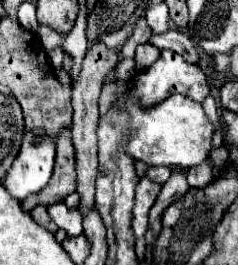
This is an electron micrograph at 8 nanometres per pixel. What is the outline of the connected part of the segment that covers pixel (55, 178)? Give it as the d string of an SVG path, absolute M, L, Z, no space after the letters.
M64 127L64 131L58 133L58 141L56 141L56 163L54 163L54 173L50 177L50 183L26 197L22 201L22 209L30 211L36 205L52 205L52 203L60 203L64 201L70 193L76 191L76 157L74 157L74 145L72 145L72 135L70 135L70 127Z

